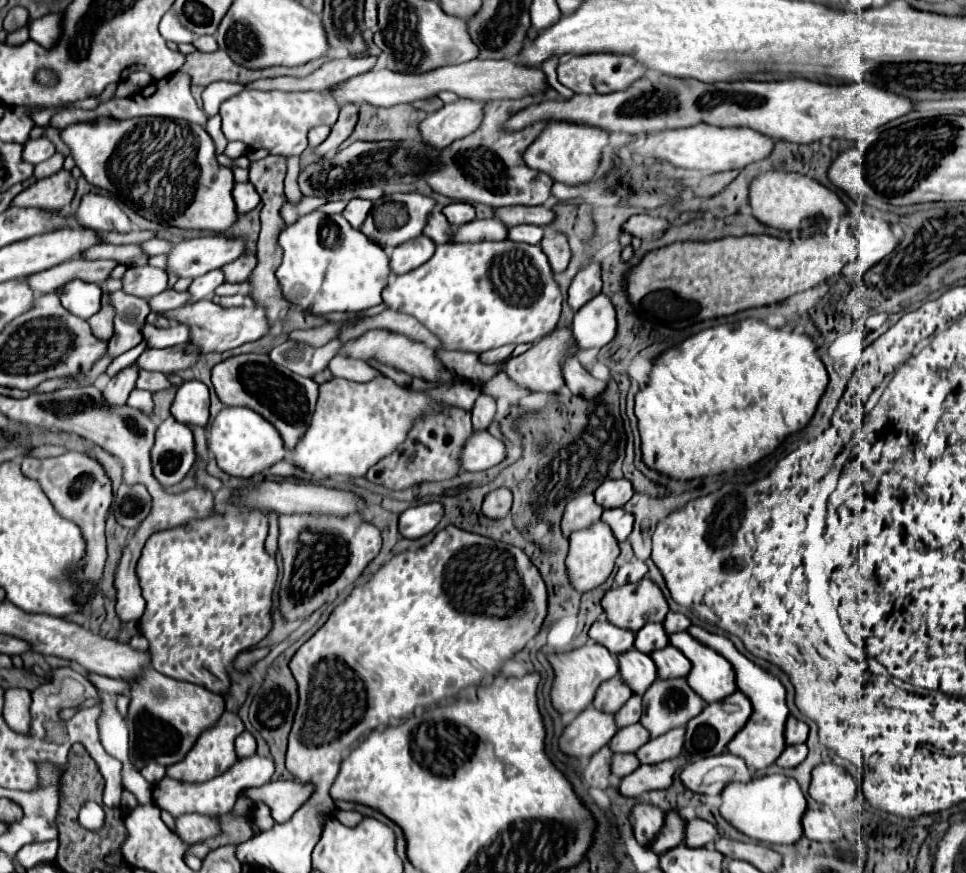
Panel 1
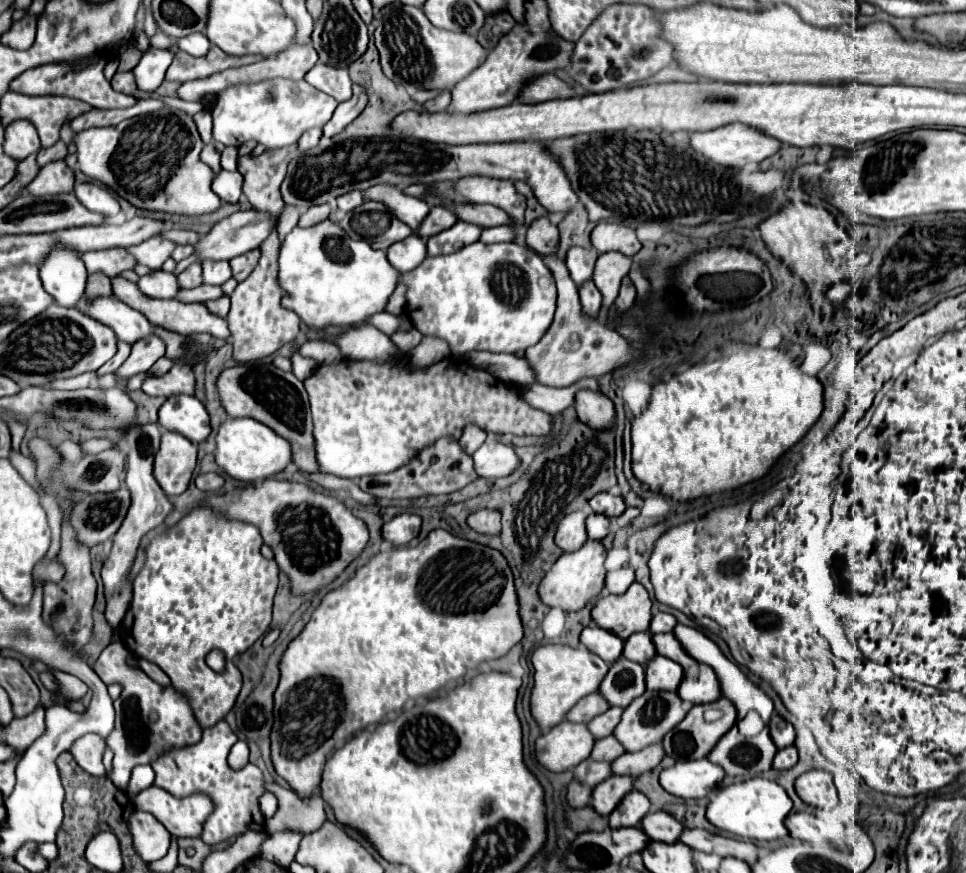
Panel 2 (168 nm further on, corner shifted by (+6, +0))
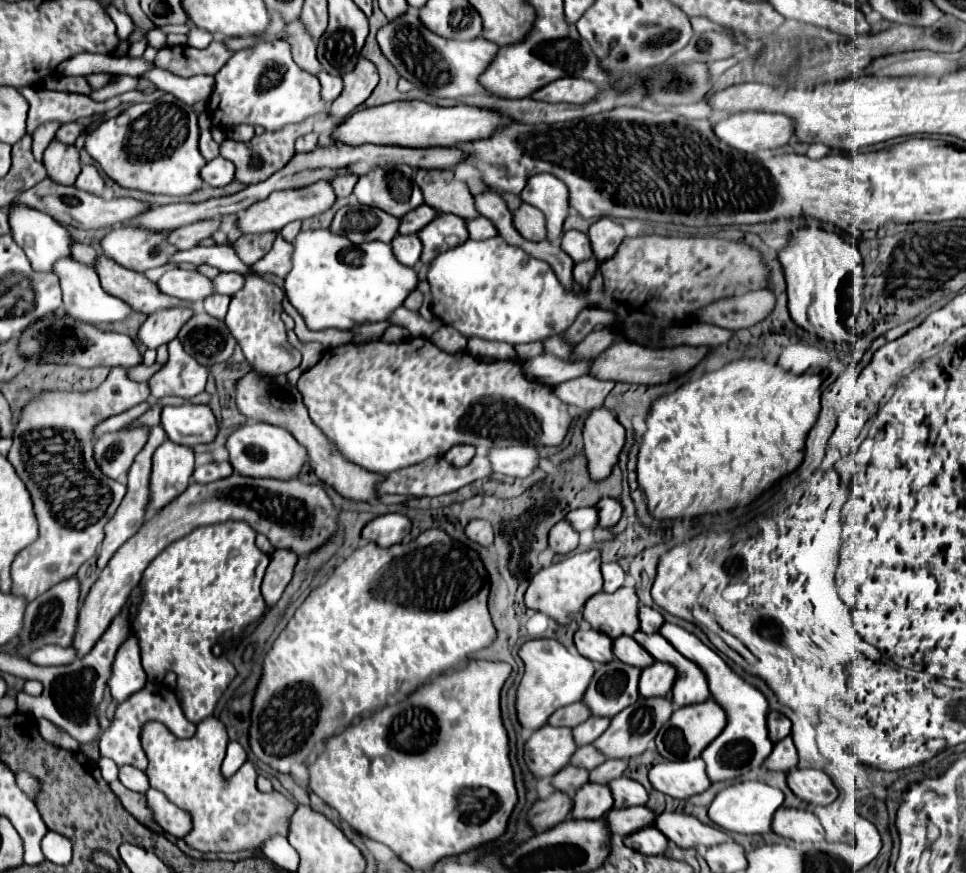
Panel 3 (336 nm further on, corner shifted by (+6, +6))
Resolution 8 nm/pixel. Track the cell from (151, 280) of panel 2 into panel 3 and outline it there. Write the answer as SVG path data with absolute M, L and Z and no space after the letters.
M180 268L166 272L158 280L158 286L164 294L170 294L180 300L194 302L194 304L198 304L204 298L208 298L210 294L214 294L210 278L202 276L200 272L190 272L190 270L180 270Z

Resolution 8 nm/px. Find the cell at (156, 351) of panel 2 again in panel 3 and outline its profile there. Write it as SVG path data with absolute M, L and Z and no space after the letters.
M160 310L160 314L150 314L148 320L140 328L140 342L148 348L158 348L160 344L168 344L180 332L180 326L194 316L192 310Z

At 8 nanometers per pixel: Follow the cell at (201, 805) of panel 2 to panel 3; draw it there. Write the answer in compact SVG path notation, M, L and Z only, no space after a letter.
M154 788L146 792L146 798L148 798L148 806L156 816L156 822L166 834L174 838L184 838L184 834L188 834L188 830L192 828L192 820L184 810L174 806L160 790Z

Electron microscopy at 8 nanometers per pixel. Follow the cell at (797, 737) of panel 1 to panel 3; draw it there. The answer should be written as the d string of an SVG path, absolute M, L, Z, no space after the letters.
M770 710L770 714L768 714L768 734L770 734L774 744L790 734L790 726L792 724L790 724L790 720L784 714Z

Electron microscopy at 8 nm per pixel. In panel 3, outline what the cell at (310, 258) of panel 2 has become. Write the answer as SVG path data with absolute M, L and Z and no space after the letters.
M308 230L296 236L294 248L292 270L286 276L286 294L310 330L350 330L366 322L388 320L418 286L414 268L398 262L390 244L384 242L352 244L330 230Z

